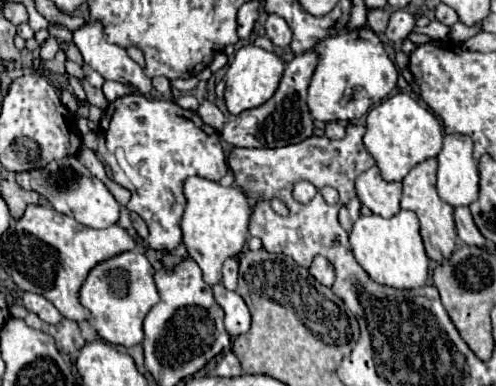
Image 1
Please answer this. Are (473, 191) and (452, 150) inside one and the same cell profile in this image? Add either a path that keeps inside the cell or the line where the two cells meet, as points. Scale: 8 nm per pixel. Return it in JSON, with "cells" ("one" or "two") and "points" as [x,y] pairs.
{"cells":"one","points":[[471,189]]}

